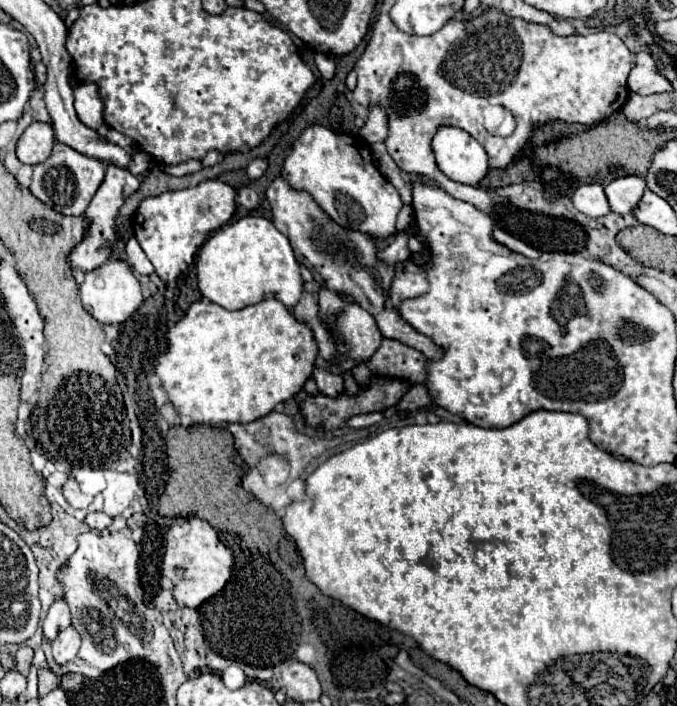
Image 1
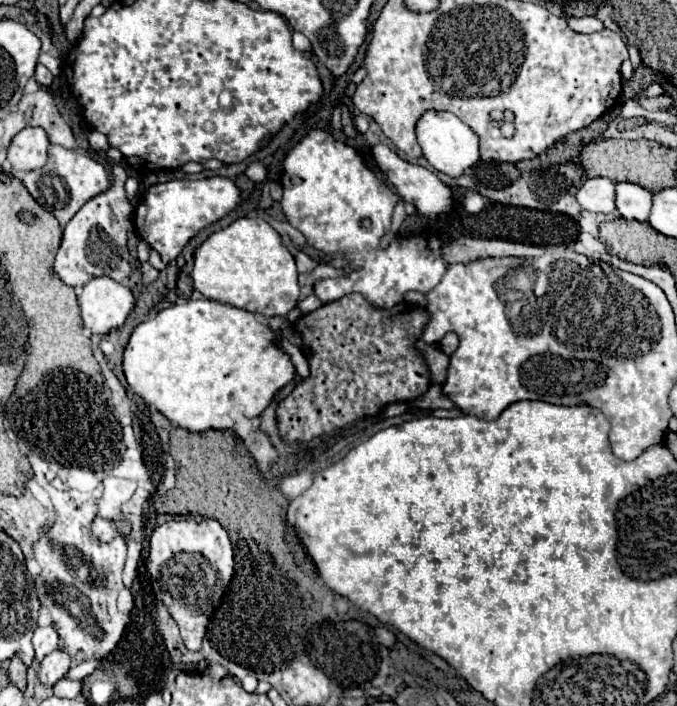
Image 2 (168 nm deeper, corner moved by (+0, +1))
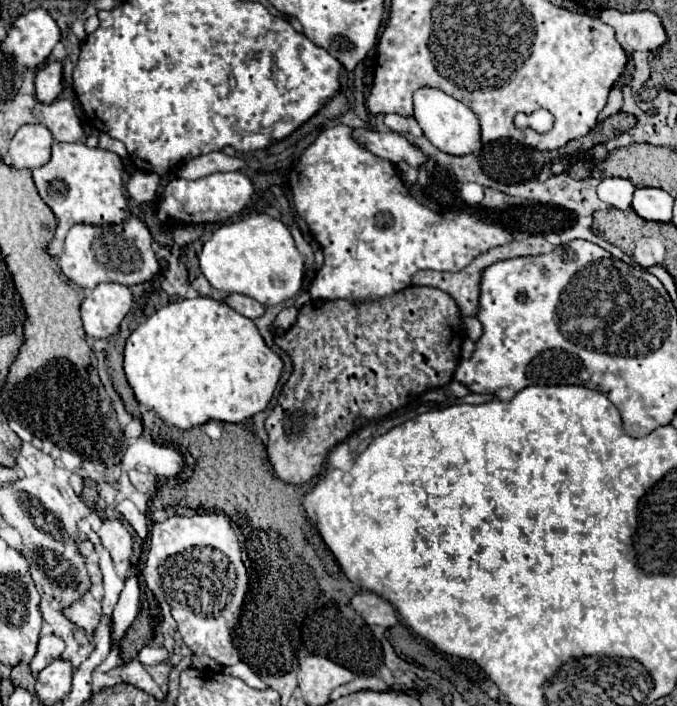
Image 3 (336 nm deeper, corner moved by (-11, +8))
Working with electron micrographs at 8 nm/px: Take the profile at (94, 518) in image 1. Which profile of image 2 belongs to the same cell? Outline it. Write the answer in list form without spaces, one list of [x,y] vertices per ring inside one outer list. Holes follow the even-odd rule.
[[[100,517],[94,519],[94,523],[92,523],[92,533],[94,533],[100,541],[104,541],[104,543],[108,543],[108,541],[112,541],[112,539],[116,537],[114,525],[112,525],[110,521],[106,521],[106,519],[100,519]]]

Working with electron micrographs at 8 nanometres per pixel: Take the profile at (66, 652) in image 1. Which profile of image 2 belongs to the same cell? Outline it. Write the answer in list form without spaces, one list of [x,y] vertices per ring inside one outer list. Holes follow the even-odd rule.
[[[56,649],[52,651],[52,655],[48,655],[38,671],[40,683],[44,687],[54,687],[70,669],[70,655],[64,655],[64,651]]]

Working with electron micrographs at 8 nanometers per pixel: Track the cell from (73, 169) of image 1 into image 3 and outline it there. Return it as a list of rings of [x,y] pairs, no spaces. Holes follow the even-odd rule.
[[[55,142],[53,156],[47,164],[33,170],[35,186],[59,220],[55,240],[49,246],[49,254],[59,258],[63,252],[63,240],[73,224],[119,224],[129,218],[127,200],[123,194],[121,158],[103,148],[89,148],[83,142]]]

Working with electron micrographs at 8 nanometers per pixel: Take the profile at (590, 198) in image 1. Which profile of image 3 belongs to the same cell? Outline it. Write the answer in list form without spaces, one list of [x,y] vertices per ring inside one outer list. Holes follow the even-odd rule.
[[[603,178],[597,186],[597,196],[619,210],[627,210],[631,206],[631,196],[635,186],[625,178]]]

